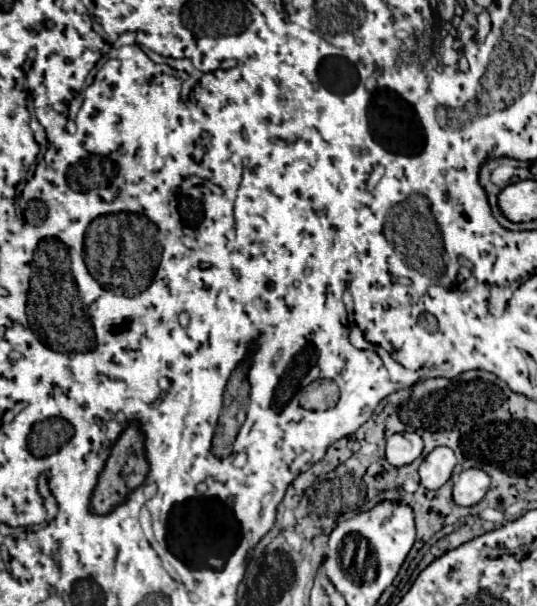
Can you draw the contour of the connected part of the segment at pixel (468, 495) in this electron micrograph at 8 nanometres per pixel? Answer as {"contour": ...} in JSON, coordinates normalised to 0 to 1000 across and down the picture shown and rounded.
{"contour":[[[868,774],[845,797],[845,827],[853,833],[886,833],[912,804],[912,784],[901,774]]]}

